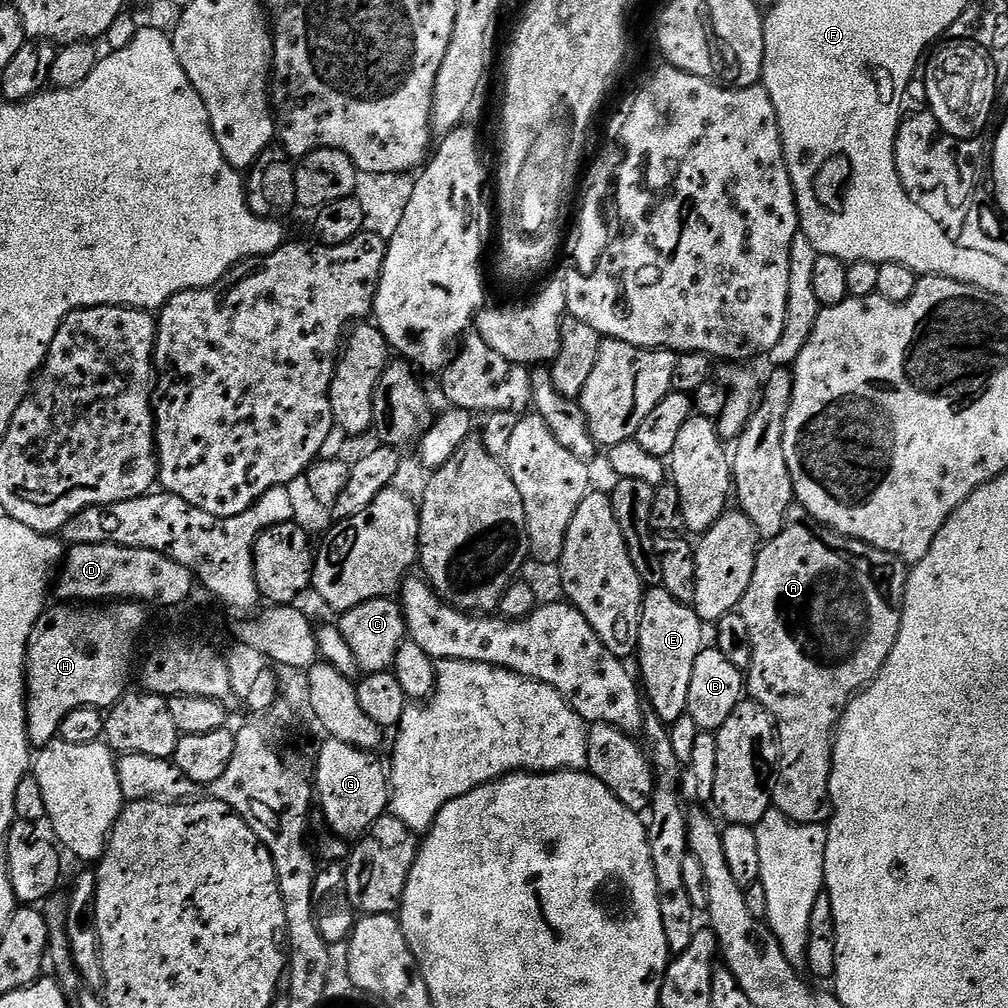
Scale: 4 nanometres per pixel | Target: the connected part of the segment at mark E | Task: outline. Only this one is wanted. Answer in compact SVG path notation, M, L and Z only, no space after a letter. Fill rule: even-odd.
M652 586L645 591L640 602L640 618L636 625L638 657L640 656L640 676L642 692L651 711L663 724L671 726L678 718L685 716L688 710L688 691L690 674L694 672L694 658L698 658L702 641L700 641L702 622L696 617L695 608L678 602L663 586Z

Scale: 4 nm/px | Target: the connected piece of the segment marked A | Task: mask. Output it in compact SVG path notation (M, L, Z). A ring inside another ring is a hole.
M789 523L774 537L767 541L768 544L759 549L756 553L756 565L750 586L746 594L740 599L738 609L740 617L748 624L748 637L752 643L752 661L748 663L746 669L746 692L751 699L763 706L769 716L774 721L774 732L778 737L778 748L780 744L780 768L775 773L770 784L772 794L772 808L782 813L788 820L796 824L815 824L821 819L820 815L825 815L828 799L828 775L832 769L832 742L834 739L834 729L840 723L840 715L848 707L849 700L857 692L868 687L875 680L876 675L883 670L884 663L888 661L888 656L892 653L892 647L896 641L896 635L900 629L900 618L897 609L892 609L892 604L888 601L888 596L880 592L888 584L888 572L884 567L890 563L889 557L884 554L869 554L868 545L859 542L840 542L844 544L827 544L818 533L815 527L807 528L804 524Z

